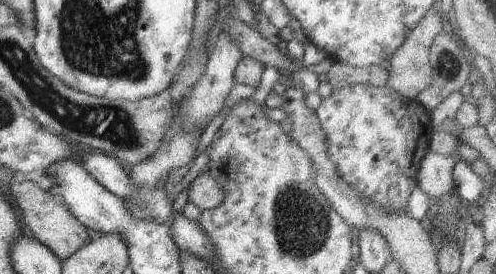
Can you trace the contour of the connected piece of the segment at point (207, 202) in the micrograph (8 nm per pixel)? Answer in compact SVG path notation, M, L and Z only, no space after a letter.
M201 172L188 186L188 202L205 209L216 209L222 205L224 190L220 184L207 172Z

